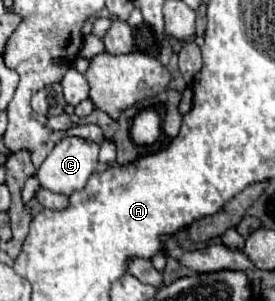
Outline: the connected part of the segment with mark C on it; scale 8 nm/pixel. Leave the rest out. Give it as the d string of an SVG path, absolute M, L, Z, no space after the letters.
M65 137L47 155L37 171L41 187L71 195L85 187L87 179L97 167L99 145L83 137Z

